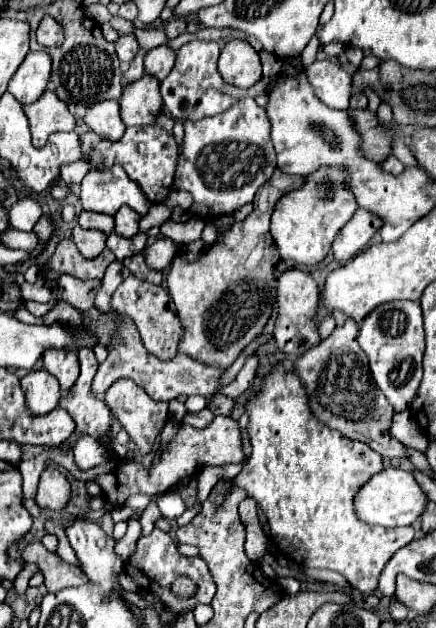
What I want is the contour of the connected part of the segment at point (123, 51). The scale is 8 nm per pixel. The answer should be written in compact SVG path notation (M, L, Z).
M134 34L120 36L120 38L116 40L116 54L118 54L118 58L120 58L122 62L130 62L130 60L136 56L138 50L140 50L140 48L138 48L138 42L136 42Z

